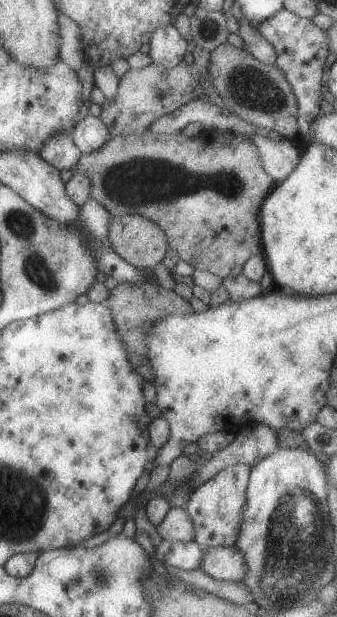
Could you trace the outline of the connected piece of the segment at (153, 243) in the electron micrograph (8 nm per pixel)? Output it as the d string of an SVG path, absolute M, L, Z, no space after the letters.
M116 216L112 222L112 247L124 260L140 270L156 268L163 262L171 243L165 230L146 216Z

